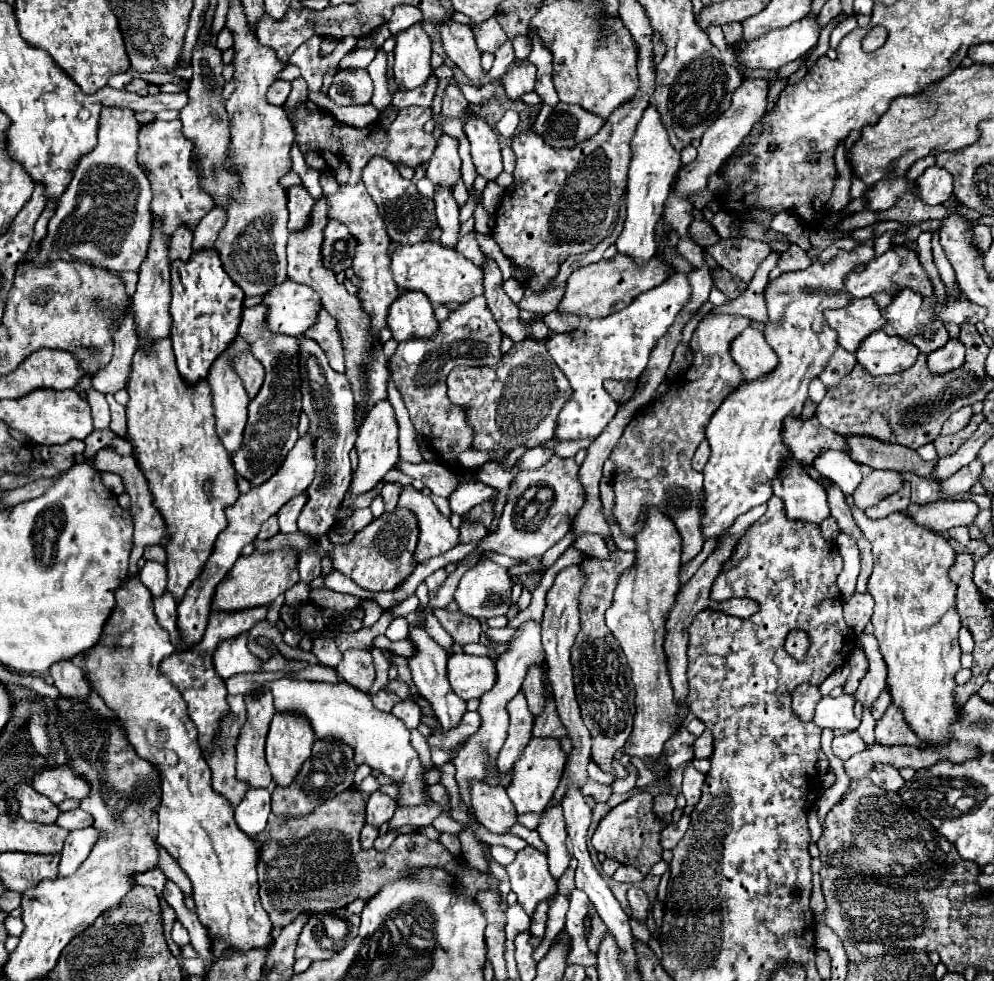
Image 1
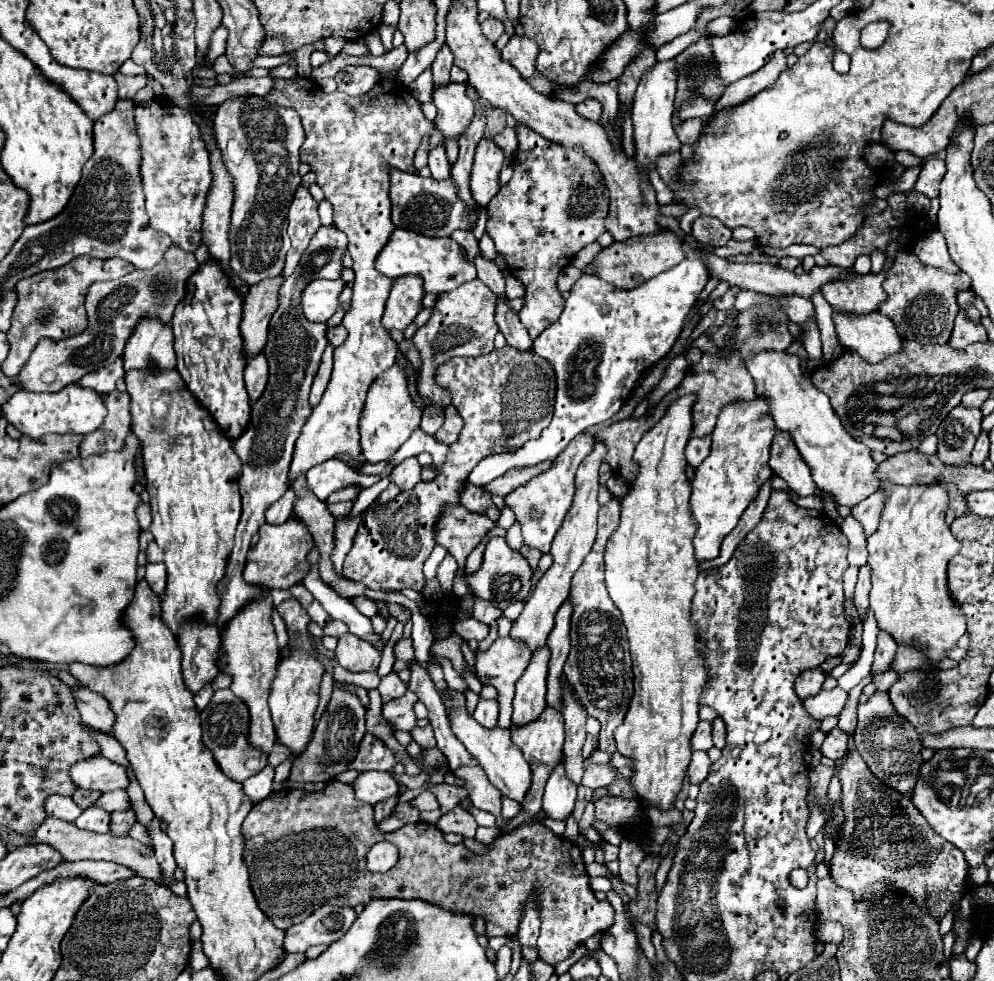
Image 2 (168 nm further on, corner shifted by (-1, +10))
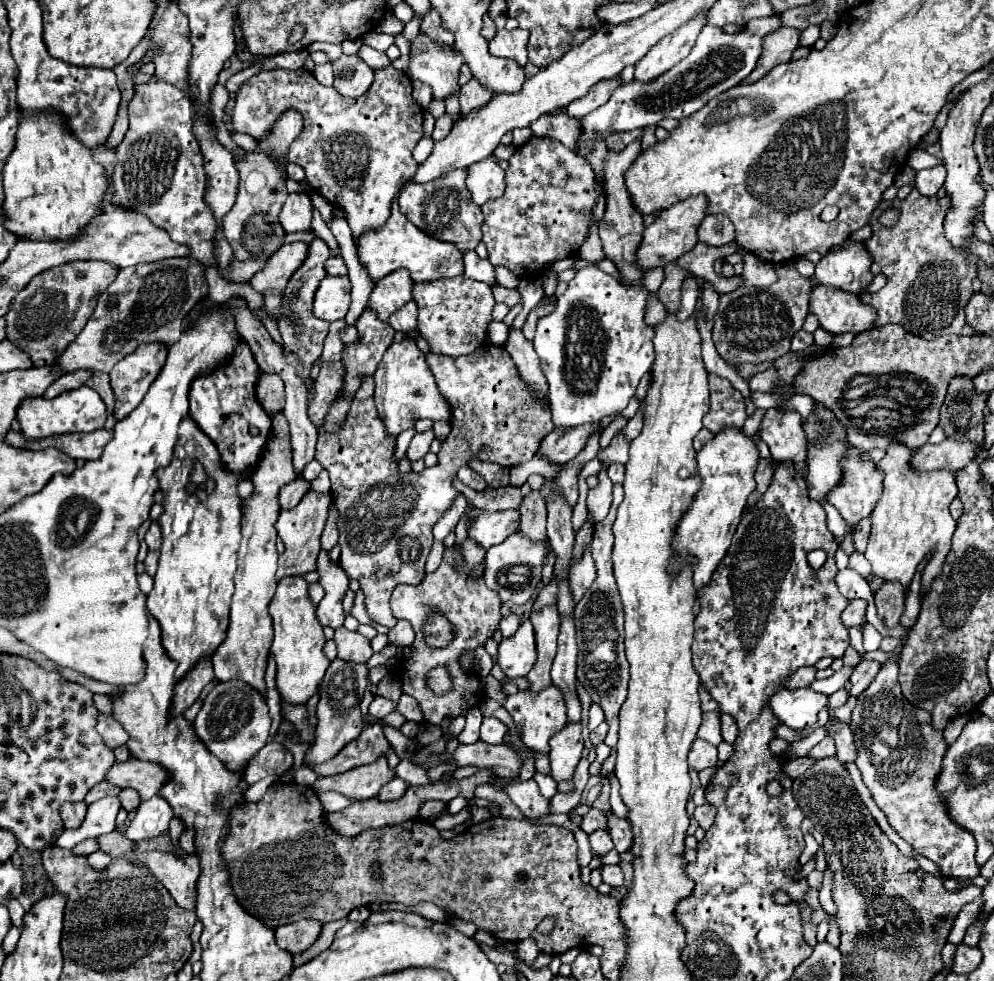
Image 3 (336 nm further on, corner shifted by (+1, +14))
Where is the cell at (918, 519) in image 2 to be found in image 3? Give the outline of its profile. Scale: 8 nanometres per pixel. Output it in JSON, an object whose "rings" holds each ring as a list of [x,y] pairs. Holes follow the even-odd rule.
{"rings":[[[890,444],[886,456],[878,462],[884,470],[884,492],[872,510],[872,534],[868,540],[868,550],[864,556],[872,564],[874,576],[880,576],[884,582],[900,582],[908,592],[912,576],[918,570],[918,564],[928,558],[928,564],[922,570],[922,596],[930,592],[934,578],[942,572],[942,564],[950,552],[950,540],[956,530],[956,520],[950,516],[948,506],[956,498],[956,482],[950,470],[942,472],[914,472],[908,466],[908,460],[914,450],[902,444]]]}

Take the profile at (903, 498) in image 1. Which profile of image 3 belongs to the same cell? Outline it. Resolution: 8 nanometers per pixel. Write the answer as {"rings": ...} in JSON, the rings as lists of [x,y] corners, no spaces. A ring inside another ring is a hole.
{"rings":[[[864,518],[858,522],[858,526],[854,528],[854,546],[858,552],[864,552],[866,550],[866,544],[868,544],[868,536],[870,536],[870,528],[872,528],[872,520],[870,518]]]}

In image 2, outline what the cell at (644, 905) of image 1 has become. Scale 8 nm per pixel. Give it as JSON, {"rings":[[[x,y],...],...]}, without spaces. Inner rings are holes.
{"rings":[[[622,840],[620,844],[620,856],[618,856],[618,862],[620,862],[620,878],[632,886],[636,886],[638,878],[636,878],[636,868],[638,864],[644,860],[644,850],[640,848],[640,844],[636,844],[634,840]]]}

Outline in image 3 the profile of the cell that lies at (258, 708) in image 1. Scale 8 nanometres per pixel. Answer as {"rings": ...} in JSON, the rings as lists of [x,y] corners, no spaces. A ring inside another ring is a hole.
{"rings":[[[276,416],[272,420],[272,442],[268,448],[268,454],[260,462],[256,474],[252,476],[254,494],[242,502],[242,542],[238,550],[238,570],[234,576],[234,596],[230,606],[230,624],[224,642],[216,648],[212,654],[214,674],[220,682],[238,678],[252,688],[256,688],[262,696],[266,696],[266,660],[268,652],[274,640],[272,630],[272,616],[268,612],[268,604],[276,592],[276,564],[278,564],[278,552],[276,552],[276,518],[280,512],[278,504],[278,488],[282,484],[292,482],[294,468],[292,468],[292,448],[290,448],[290,432],[284,416]]]}

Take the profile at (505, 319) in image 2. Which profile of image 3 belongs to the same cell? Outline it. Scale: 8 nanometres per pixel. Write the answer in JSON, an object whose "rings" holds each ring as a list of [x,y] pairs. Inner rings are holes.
{"rings":[[[512,328],[508,332],[508,340],[504,344],[506,352],[512,356],[516,368],[522,372],[522,376],[526,376],[526,380],[530,380],[530,384],[534,384],[534,388],[542,388],[542,396],[546,396],[548,400],[548,392],[546,392],[546,378],[542,376],[540,370],[540,360],[538,354],[532,348],[532,342],[528,342],[522,334],[520,328]]]}

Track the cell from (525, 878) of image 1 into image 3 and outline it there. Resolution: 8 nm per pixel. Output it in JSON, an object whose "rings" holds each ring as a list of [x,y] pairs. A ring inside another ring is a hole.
{"rings":[[[526,938],[526,940],[518,942],[518,944],[516,944],[516,950],[518,950],[518,956],[520,956],[526,964],[534,962],[534,958],[540,954],[540,950],[538,950],[534,938]]]}

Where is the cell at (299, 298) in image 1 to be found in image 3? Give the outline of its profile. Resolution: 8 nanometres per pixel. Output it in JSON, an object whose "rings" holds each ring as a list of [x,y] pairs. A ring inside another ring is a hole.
{"rings":[[[326,276],[314,294],[314,316],[334,322],[346,316],[350,306],[348,276]]]}

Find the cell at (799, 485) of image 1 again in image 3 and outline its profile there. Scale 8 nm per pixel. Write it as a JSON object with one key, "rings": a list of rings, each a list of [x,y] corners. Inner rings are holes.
{"rings":[[[770,412],[770,416],[762,420],[758,434],[768,444],[774,460],[792,462],[796,472],[804,472],[808,440],[796,412],[784,412],[782,416],[778,416],[778,412]]]}

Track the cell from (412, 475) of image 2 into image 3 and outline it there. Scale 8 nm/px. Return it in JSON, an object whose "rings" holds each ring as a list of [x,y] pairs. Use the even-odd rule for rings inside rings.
{"rings":[[[426,430],[426,432],[416,434],[416,436],[412,438],[410,446],[408,446],[408,452],[406,452],[408,460],[410,460],[410,462],[422,460],[422,458],[428,454],[428,450],[430,450],[430,442],[432,442],[432,440],[434,440],[434,432],[432,432],[432,430]]]}

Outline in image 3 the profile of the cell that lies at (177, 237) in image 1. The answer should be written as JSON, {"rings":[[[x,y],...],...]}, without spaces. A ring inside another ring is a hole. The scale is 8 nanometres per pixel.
{"rings":[[[166,258],[150,264],[138,264],[118,272],[116,280],[98,296],[98,306],[76,340],[60,352],[54,368],[68,374],[74,370],[98,370],[110,374],[114,364],[142,342],[174,344],[182,336],[182,320],[208,294],[204,266],[198,260]]]}

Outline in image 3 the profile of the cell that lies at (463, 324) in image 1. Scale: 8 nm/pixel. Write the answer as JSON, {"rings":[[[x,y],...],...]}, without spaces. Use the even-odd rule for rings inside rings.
{"rings":[[[466,276],[450,280],[422,282],[414,286],[414,302],[418,304],[418,332],[428,342],[430,352],[448,356],[466,356],[486,344],[486,332],[492,322],[494,296],[488,284]]]}

